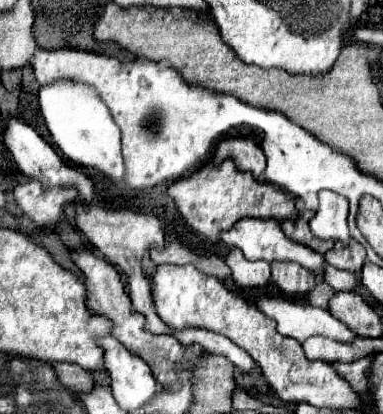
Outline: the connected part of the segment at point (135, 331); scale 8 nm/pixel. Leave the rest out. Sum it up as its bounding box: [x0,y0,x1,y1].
[71,251,181,389]

